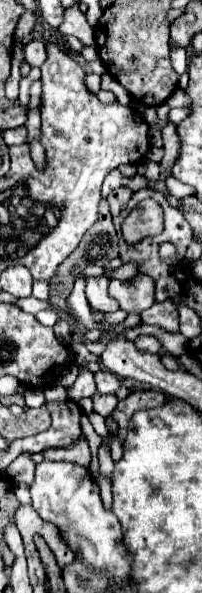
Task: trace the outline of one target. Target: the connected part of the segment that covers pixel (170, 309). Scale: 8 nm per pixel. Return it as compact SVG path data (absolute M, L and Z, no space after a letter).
M172 299L154 303L146 311L142 311L140 317L142 317L142 323L158 325L158 327L166 329L168 333L180 333L178 331L178 311L176 311L176 305Z

